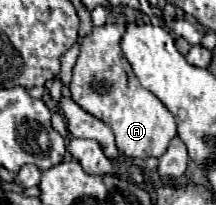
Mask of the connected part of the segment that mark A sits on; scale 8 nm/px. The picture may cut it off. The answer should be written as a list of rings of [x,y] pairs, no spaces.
[[[106,24],[100,28],[94,26],[92,32],[82,38],[80,56],[72,70],[72,100],[88,114],[96,116],[112,128],[116,146],[128,158],[160,158],[166,152],[170,140],[176,136],[176,120],[152,92],[138,84],[138,78],[134,76],[128,60],[122,56],[120,50],[122,34],[124,24]]]

